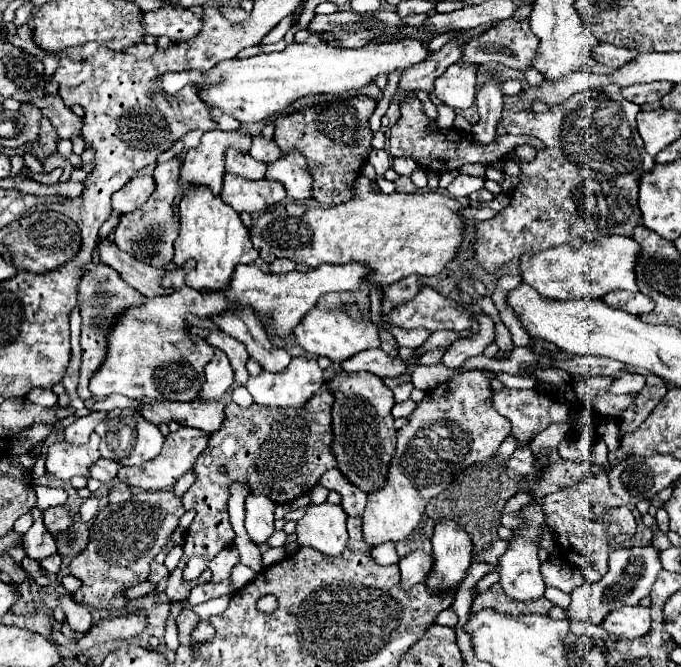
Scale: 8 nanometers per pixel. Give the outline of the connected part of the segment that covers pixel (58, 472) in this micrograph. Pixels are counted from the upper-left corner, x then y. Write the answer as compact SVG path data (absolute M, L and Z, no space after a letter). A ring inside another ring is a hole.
M91 433L85 445L71 445L67 441L57 441L47 451L47 471L59 479L69 481L73 475L87 477L89 467L101 457L99 435Z

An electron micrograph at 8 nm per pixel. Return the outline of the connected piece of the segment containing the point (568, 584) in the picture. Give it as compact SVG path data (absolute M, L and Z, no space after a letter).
M543 563L541 565L541 575L545 579L547 585L557 587L565 593L571 593L573 589L581 587L585 583L583 575L579 569L575 569L573 565L549 565Z

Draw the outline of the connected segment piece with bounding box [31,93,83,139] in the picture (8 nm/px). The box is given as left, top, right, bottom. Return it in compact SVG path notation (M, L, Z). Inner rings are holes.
M47 93L47 95L31 101L31 105L35 105L43 113L43 117L47 117L51 121L55 133L61 139L71 139L73 135L81 135L83 121L69 107L63 105L59 95L49 95Z

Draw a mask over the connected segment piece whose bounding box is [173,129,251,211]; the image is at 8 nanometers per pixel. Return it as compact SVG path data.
M215 129L215 131L207 131L201 137L199 147L187 151L181 173L179 173L179 185L181 187L179 187L179 193L173 201L175 211L179 211L179 203L181 203L183 193L185 193L187 187L209 187L213 191L213 195L221 193L221 187L223 187L223 157L225 157L227 147L237 147L239 151L245 153L251 147L251 137L245 135L245 133L239 133L239 131L219 131L219 129Z

